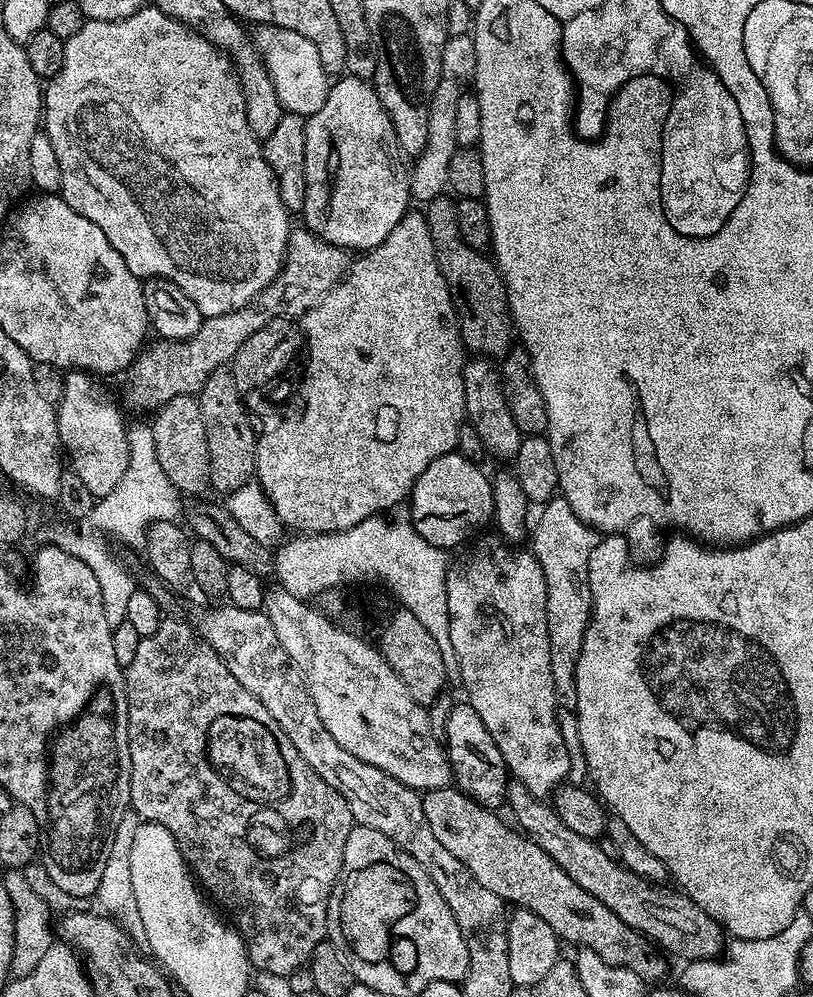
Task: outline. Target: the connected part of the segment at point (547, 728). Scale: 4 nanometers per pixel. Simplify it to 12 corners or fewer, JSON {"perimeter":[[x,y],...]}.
{"perimeter":[[491,534],[446,578],[466,703],[548,798],[556,717],[546,578]]}

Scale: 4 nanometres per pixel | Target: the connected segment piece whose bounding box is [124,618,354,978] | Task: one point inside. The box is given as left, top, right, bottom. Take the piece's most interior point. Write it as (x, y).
(260, 829)

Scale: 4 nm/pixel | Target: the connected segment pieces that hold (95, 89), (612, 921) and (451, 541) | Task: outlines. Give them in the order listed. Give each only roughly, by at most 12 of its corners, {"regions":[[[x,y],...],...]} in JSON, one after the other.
{"regions":[[[155,6],[42,92],[59,195],[206,318],[294,224],[232,59]],[[455,786],[430,789],[434,838],[565,945],[637,981],[669,961],[546,850]],[[457,451],[409,495],[422,538],[445,550],[491,523],[488,474]]]}

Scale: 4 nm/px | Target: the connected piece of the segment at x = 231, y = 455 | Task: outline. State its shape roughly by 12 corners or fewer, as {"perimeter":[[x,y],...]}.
{"perimeter":[[232,369],[214,370],[198,399],[210,485],[223,494],[256,474],[253,436]]}

